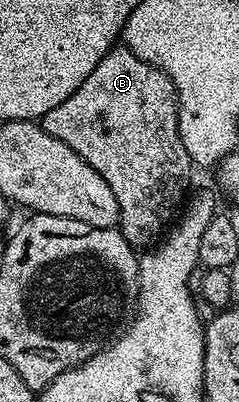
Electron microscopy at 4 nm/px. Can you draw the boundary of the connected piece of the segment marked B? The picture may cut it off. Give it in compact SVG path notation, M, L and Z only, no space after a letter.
M113 48L108 51L106 56L102 56L102 60L94 68L94 72L90 72L90 76L86 76L86 80L82 80L80 87L70 96L66 96L66 100L62 100L62 104L58 104L58 108L50 108L50 112L46 112L42 119L44 130L50 132L50 136L54 136L54 140L62 140L62 144L74 148L74 152L78 152L78 156L82 156L82 160L86 160L86 164L90 164L90 168L94 168L94 172L98 172L98 176L102 176L102 180L106 180L106 184L110 184L110 192L114 192L114 200L118 200L118 208L120 209L118 229L125 240L134 248L151 247L157 241L161 231L173 221L174 215L177 213L176 205L180 201L181 205L186 198L184 189L187 188L188 177L192 174L192 162L188 159L189 147L182 144L182 136L178 132L179 107L180 105L176 102L176 89L170 80L170 76L166 76L166 72L162 72L157 66L152 66L146 60L134 56L132 50Z

